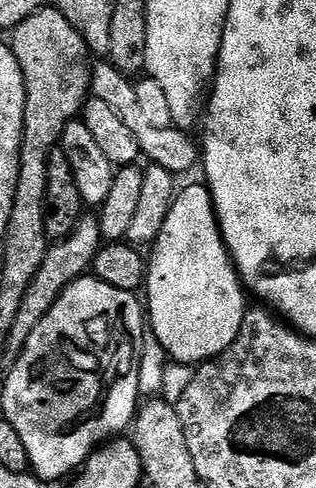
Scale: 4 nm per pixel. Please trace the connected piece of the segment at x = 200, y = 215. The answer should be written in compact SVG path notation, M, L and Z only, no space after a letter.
M205 183L190 184L175 195L174 205L168 210L168 218L164 218L162 233L154 241L152 251L154 253L148 256L144 300L148 305L148 324L153 337L167 357L179 364L197 366L208 360L217 360L224 350L232 347L242 330L248 311L248 292L227 247L214 198Z

